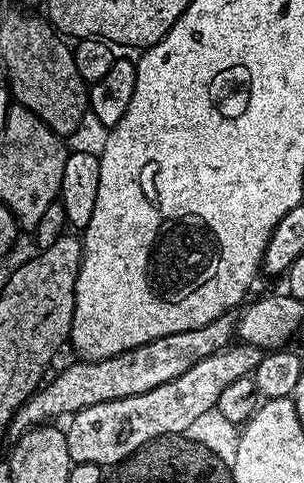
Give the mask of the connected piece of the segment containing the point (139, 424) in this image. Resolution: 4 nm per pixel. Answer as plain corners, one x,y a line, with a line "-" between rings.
234,343
195,363
195,367
191,367
184,375
179,375
179,379
171,379
171,383
163,383
163,387
155,387
143,395
127,399
95,403
79,410
68,418
64,426
67,455
71,455
74,465
95,463
102,467
116,467
142,449
148,441
172,433
188,434
189,428
200,417
216,410
219,395
231,383
253,374
255,367
259,367
262,356
262,350
253,345

